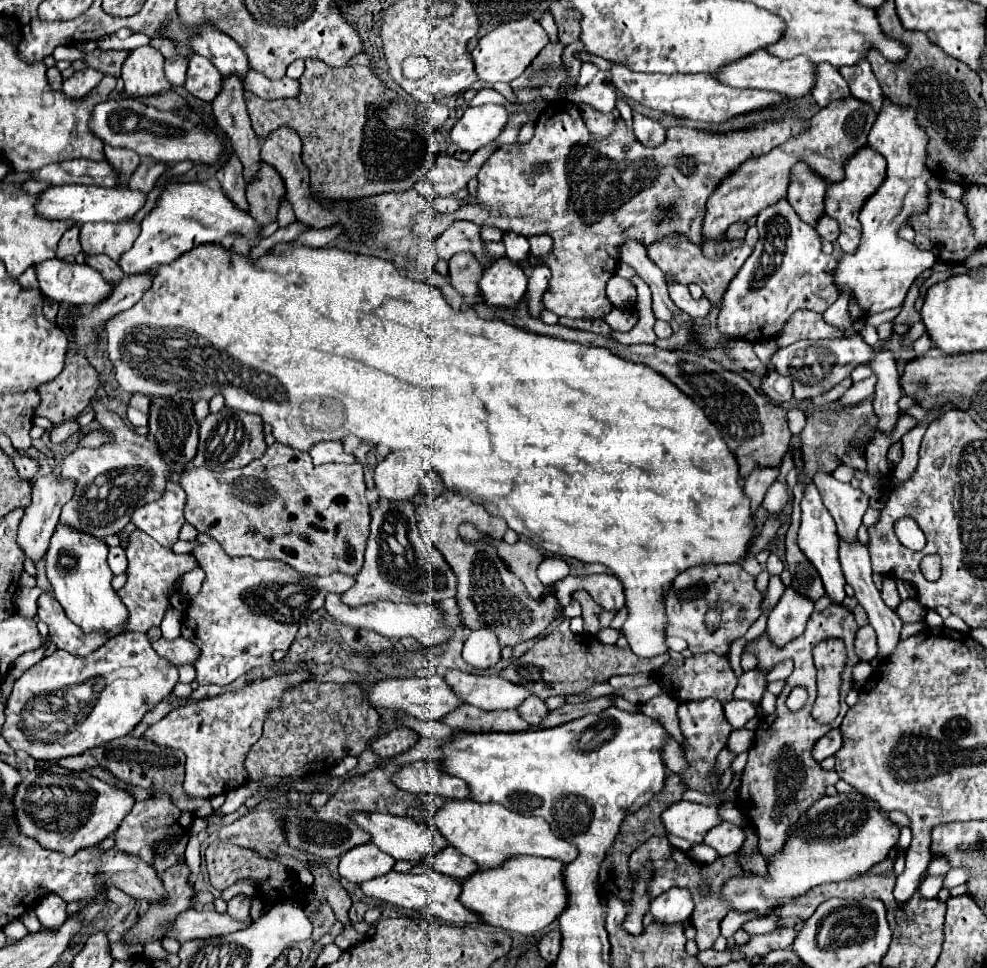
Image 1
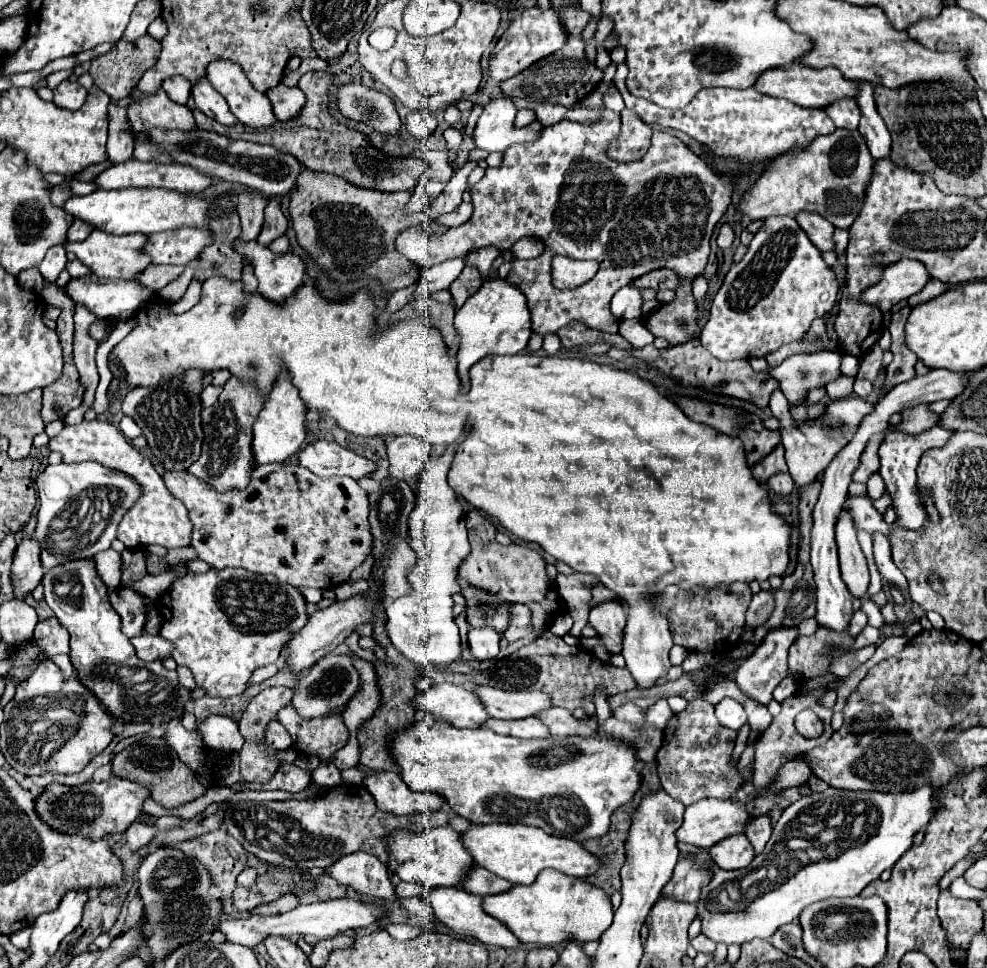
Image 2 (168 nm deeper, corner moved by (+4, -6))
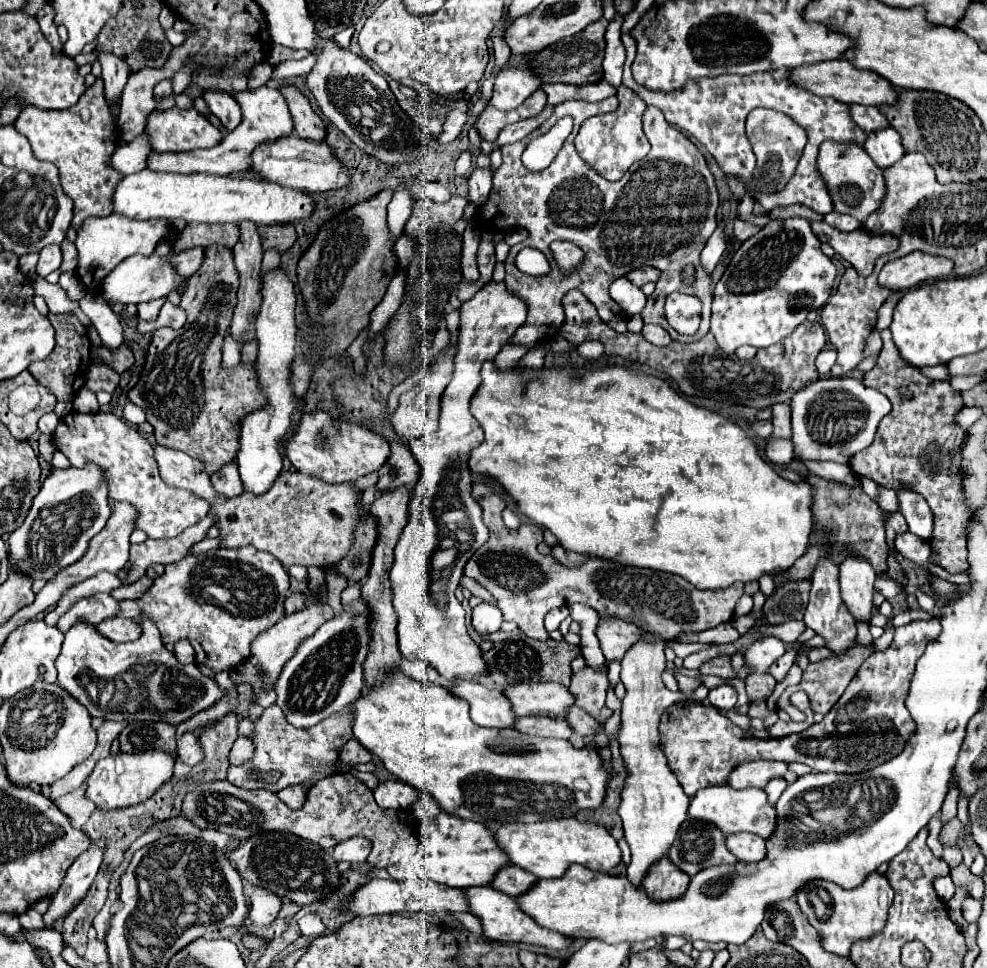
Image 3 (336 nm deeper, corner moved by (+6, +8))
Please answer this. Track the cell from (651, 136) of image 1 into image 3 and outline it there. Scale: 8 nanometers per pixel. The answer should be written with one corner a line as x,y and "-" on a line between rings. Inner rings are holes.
625,86
617,88
617,98
619,98
619,108
615,112
585,120
575,138
575,148
581,154
581,158
589,162
593,168
597,168
599,174
607,180
619,180
629,170
629,166
645,158
651,148
641,126
643,112
647,108
645,102
641,102
641,98
637,98
637,94
633,94

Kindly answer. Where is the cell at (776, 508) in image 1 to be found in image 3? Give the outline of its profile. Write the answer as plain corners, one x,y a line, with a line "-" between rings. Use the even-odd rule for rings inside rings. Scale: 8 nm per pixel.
773,440
765,448
765,454
767,454
769,462
779,464
779,466
787,466
793,460
793,444
789,440

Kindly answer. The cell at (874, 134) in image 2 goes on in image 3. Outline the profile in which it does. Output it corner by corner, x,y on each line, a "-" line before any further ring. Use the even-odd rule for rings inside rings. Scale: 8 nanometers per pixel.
885,126
881,130
869,132
865,140
865,150
879,168
891,166
893,162
897,162
897,158
905,154
901,146
901,138
897,130
893,130
893,126

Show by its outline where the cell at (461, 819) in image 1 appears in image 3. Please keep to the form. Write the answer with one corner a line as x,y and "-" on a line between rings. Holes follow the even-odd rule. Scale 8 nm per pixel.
577,818
543,820
535,824
507,822
495,832
497,846
505,852
511,864
529,870
537,878
559,878
569,864
581,864
591,870
607,872
621,862
621,850
617,840
599,824
579,822

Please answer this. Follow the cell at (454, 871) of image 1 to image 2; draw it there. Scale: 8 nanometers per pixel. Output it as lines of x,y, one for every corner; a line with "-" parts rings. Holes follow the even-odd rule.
473,868
463,884
463,890
477,894
477,896
493,896
493,894
511,890
511,886
515,886
515,884
495,876
493,872
487,872
485,868

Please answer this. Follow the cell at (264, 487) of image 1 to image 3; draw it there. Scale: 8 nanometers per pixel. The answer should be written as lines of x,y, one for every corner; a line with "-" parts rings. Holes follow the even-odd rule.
155,448
155,460
165,484
185,488
209,502
209,512
217,516
221,548
255,546
257,550
273,554
285,568
301,564
305,568
329,568
347,556
355,540
359,520
361,488
357,482
329,484
317,476
301,474
297,470
281,470
273,486
265,494
243,492
235,498
215,492
203,462
171,448

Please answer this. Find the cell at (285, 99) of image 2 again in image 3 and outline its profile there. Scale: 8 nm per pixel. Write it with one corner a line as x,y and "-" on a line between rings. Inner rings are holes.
285,84
279,90
281,90
283,98
289,104
289,112
293,116
293,124
295,124
297,136
307,138
307,140
323,142
325,140
325,124
313,112
313,108
309,104
309,98
297,86
291,86
291,84

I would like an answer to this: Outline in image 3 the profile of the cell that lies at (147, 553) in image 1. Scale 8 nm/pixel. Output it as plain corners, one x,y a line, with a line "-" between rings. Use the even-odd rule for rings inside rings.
95,594
91,598
85,598
73,604
67,610
67,614
61,616
61,620
57,622
57,628
61,632
67,632
75,622
79,622
79,618
89,624
99,624
105,618
117,616
119,610
121,610
121,602
117,598
113,598
111,594

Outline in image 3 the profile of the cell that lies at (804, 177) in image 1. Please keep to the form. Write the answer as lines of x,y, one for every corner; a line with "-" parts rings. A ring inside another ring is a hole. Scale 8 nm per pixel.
811,222
811,228
815,236
821,242
827,242
829,246
835,248
861,276
867,276
873,272
875,260
883,254
889,254
897,250
899,242
891,234
879,234
879,236
869,236
865,230
855,230
855,232
841,232
829,224
821,222

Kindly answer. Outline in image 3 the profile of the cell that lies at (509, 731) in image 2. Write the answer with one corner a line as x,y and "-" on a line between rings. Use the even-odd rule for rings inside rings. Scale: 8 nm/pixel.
523,716
515,718
513,722
515,730
521,730
525,734
537,734
537,736
549,736
549,738
573,738
573,730
563,718
551,718
551,716

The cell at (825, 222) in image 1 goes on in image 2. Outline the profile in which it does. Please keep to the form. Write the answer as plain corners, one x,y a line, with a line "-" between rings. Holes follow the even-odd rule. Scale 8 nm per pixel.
835,228
835,234
833,234
833,240
835,240
835,252
845,252
847,248
847,240
849,240
849,232
847,230
841,230
841,228

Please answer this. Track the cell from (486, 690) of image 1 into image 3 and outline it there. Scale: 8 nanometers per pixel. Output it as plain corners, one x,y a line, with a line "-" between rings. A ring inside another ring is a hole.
529,682
505,688
515,716
555,716
563,718
565,710
573,706
573,694
557,682

